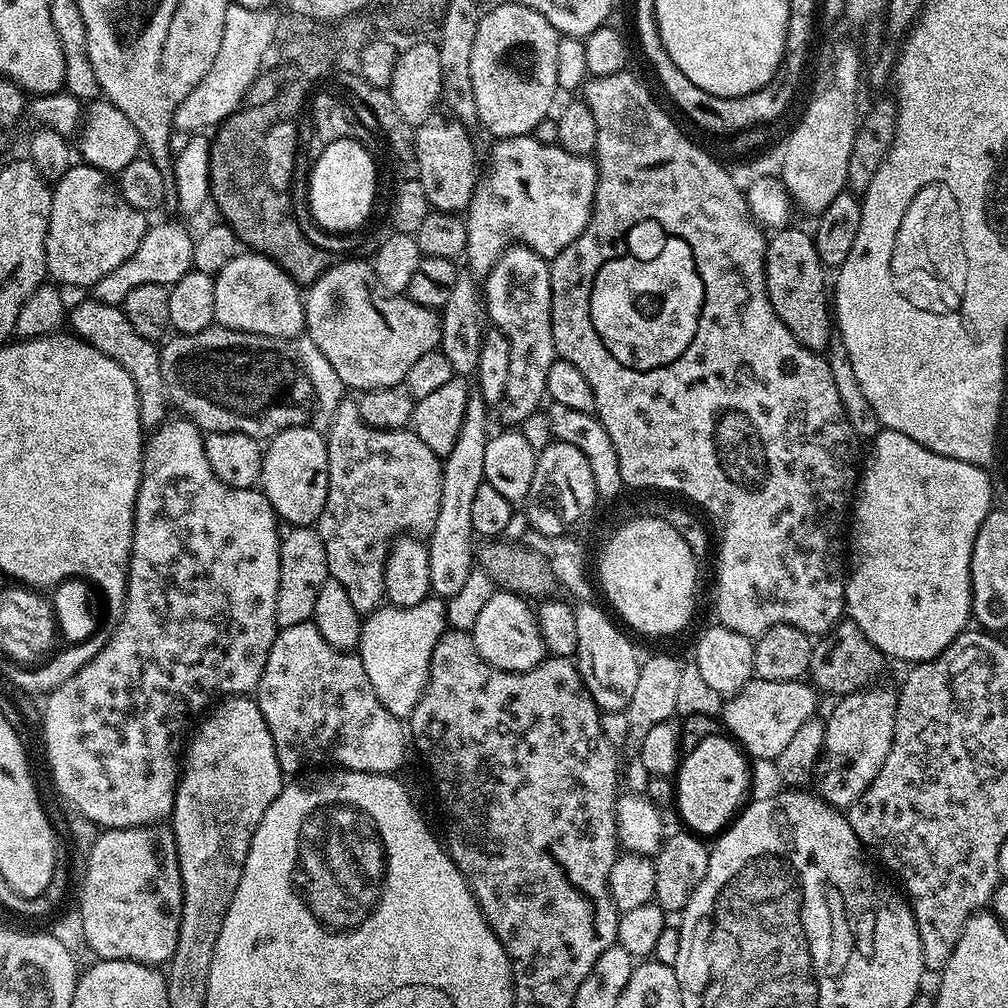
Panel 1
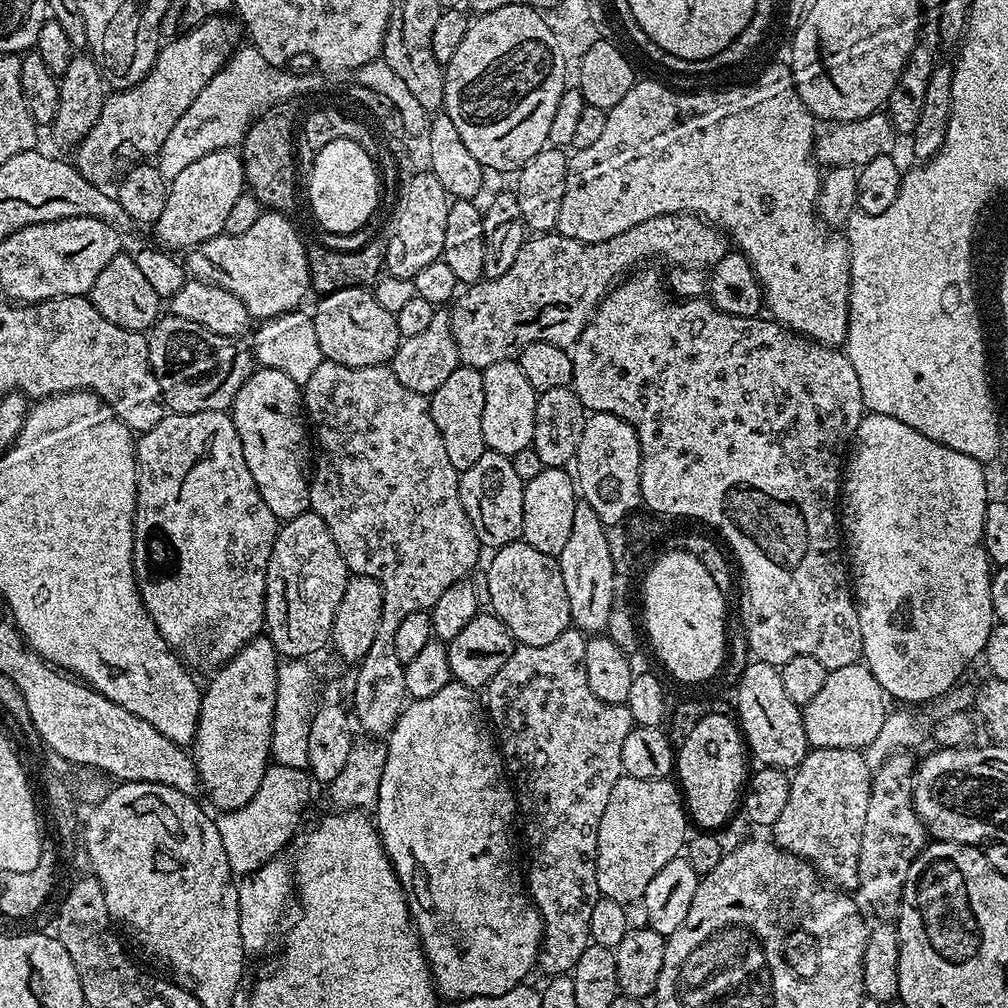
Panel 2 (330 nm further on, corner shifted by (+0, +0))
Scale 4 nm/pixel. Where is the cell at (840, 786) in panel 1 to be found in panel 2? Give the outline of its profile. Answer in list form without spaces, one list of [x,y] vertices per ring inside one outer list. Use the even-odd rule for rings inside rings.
[[[812,748],[806,754],[806,758],[802,758],[802,762],[791,773],[788,785],[790,786],[790,798],[786,798],[786,807],[783,808],[782,814],[778,814],[778,822],[774,822],[770,826],[771,839],[784,852],[789,852],[795,856],[801,856],[803,860],[807,860],[821,877],[831,887],[837,890],[843,890],[849,894],[855,893],[858,889],[858,854],[862,850],[862,826],[866,826],[866,809],[870,807],[870,790],[872,789],[872,774],[874,769],[867,764],[864,752],[859,748]]]

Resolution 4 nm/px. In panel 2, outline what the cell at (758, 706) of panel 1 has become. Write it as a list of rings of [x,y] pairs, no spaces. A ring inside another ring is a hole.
[[[861,662],[831,669],[826,678],[826,686],[822,686],[822,690],[818,690],[818,695],[810,698],[810,702],[803,705],[802,708],[804,729],[809,745],[812,748],[859,748],[865,750],[877,737],[882,722],[886,721],[890,711],[890,704],[887,703],[889,704],[889,701],[886,699],[884,687],[878,682],[878,678],[874,678],[874,674],[867,664]]]

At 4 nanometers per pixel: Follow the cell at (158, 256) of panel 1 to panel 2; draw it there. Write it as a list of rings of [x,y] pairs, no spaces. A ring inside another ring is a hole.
[[[231,150],[211,152],[206,158],[198,158],[198,162],[190,162],[168,185],[166,207],[154,225],[156,236],[161,240],[157,241],[168,250],[191,250],[221,235],[229,211],[245,190],[244,162],[237,153],[235,156]]]

